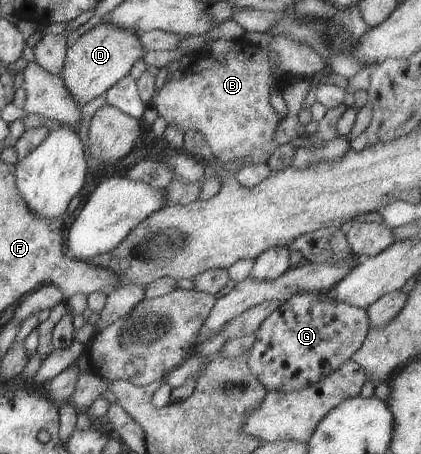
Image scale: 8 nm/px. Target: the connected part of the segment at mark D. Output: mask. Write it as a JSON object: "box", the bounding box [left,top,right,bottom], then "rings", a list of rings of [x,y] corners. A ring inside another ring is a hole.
{"box":[59,22,145,106],"rings":[[[101,22],[67,50],[66,62],[59,75],[75,101],[83,106],[130,74],[134,62],[145,55],[138,33]]]}

